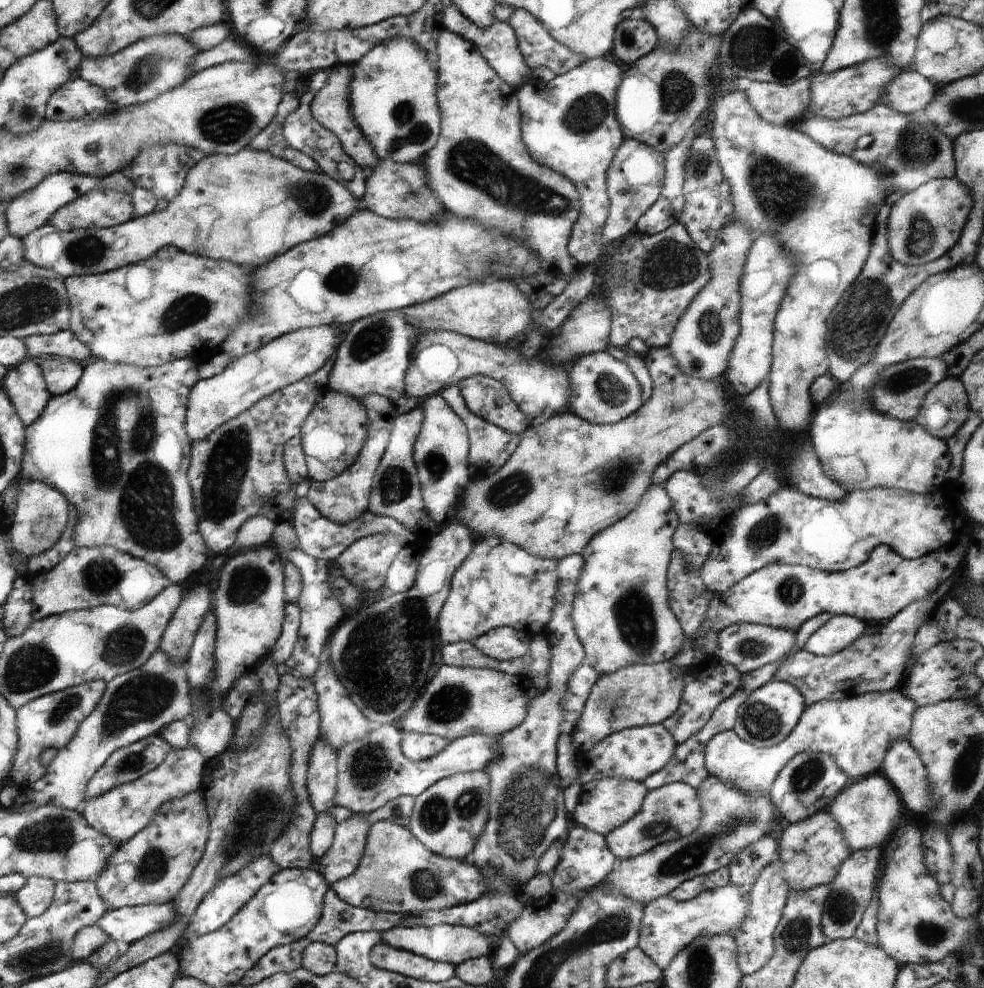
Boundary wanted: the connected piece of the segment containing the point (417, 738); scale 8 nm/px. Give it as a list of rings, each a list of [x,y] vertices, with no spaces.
[[[402,731],[402,751],[408,759],[413,761],[428,761],[442,753],[448,745],[450,739],[438,735],[419,735]]]

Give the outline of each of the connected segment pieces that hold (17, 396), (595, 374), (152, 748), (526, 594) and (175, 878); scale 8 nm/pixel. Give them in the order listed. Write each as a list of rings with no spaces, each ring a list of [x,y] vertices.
[[[31,357],[24,361],[22,365],[9,370],[3,386],[8,391],[10,398],[15,403],[20,416],[23,418],[23,421],[27,423],[27,426],[32,426],[38,418],[43,416],[47,406],[54,397],[49,389],[41,360],[35,360]]]
[[[606,351],[588,353],[570,364],[570,408],[584,420],[597,425],[624,421],[644,407],[642,385],[626,363],[610,356]]]
[[[160,734],[117,750],[99,770],[87,790],[87,801],[135,781],[163,764],[173,749]]]
[[[476,538],[470,556],[456,569],[450,596],[440,613],[441,644],[474,642],[496,627],[512,627],[536,636],[542,634],[556,608],[559,560],[533,555],[504,539]]]
[[[199,791],[168,801],[157,811],[144,834],[136,833],[132,842],[120,845],[108,870],[99,878],[99,889],[107,905],[112,909],[123,909],[125,906],[161,905],[174,901],[202,860],[209,832],[210,816]]]

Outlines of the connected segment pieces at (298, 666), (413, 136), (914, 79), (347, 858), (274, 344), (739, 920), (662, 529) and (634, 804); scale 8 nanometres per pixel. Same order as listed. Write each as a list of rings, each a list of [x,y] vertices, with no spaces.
[[[292,549],[281,553],[285,554],[285,561],[294,565],[301,572],[303,588],[299,600],[296,602],[301,610],[299,614],[298,640],[296,641],[292,656],[284,663],[281,668],[286,673],[292,673],[300,678],[314,678],[316,672],[320,670],[320,656],[324,652],[324,646],[328,642],[328,636],[332,634],[334,628],[338,628],[338,622],[342,620],[342,605],[339,599],[335,597],[335,592],[331,589],[331,580],[328,580],[330,574],[330,564],[312,555],[307,555],[304,551]]]
[[[396,37],[370,49],[351,68],[354,80],[350,84],[351,113],[371,142],[380,160],[404,164],[422,162],[442,134],[442,112],[438,101],[438,71],[431,65],[427,52],[412,39]]]
[[[906,68],[887,87],[880,103],[892,105],[899,113],[916,114],[938,98],[941,88],[914,69]]]
[[[352,813],[338,824],[336,837],[328,853],[315,861],[314,867],[329,884],[350,877],[359,868],[359,862],[367,850],[367,838],[371,824],[366,814]]]
[[[321,326],[298,329],[275,338],[262,349],[232,360],[222,373],[200,379],[192,387],[187,404],[187,437],[192,443],[203,441],[227,420],[238,417],[261,398],[284,389],[293,382],[315,373],[336,353],[342,340],[341,326]]]
[[[731,882],[719,889],[707,890],[700,893],[698,897],[690,901],[680,901],[673,899],[670,895],[667,897],[658,897],[654,901],[646,904],[642,920],[642,936],[639,938],[640,950],[649,955],[664,971],[674,962],[676,956],[683,952],[692,942],[704,935],[730,935],[734,936],[740,930],[750,906],[749,889],[745,889]]]
[[[653,482],[644,493],[638,509],[592,537],[581,552],[584,570],[573,603],[572,618],[585,652],[582,665],[593,667],[603,675],[630,665],[672,661],[683,651],[688,637],[670,608],[667,587],[668,567],[675,549],[675,530],[679,525],[678,512],[664,485]]]
[[[606,777],[583,783],[579,792],[578,804],[573,812],[574,824],[606,836],[638,814],[648,791],[646,781],[640,782],[616,777]]]

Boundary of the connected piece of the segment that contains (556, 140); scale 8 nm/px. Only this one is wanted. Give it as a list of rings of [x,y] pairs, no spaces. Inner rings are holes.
[[[605,57],[588,59],[567,73],[556,75],[553,80],[545,83],[542,80],[528,80],[520,88],[518,94],[523,124],[521,131],[529,153],[544,166],[560,171],[577,187],[582,202],[582,212],[575,222],[574,232],[570,238],[570,253],[582,266],[598,264],[605,246],[603,226],[607,222],[610,199],[607,193],[607,170],[610,168],[616,151],[626,140],[626,132],[621,126],[616,111],[616,92],[624,79],[621,66]]]

